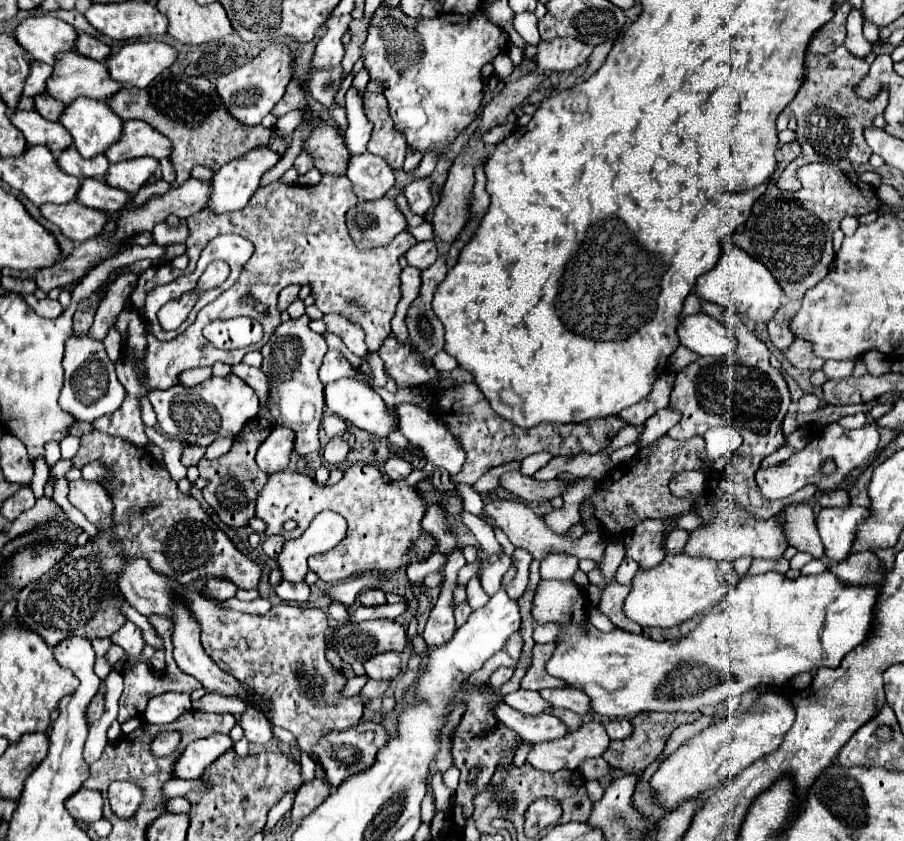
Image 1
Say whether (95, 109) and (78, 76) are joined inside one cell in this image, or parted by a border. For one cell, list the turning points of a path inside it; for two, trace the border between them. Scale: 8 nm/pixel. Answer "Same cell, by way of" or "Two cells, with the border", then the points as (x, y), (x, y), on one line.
Two cells, with the border (64, 105), (71, 104), (71, 102), (73, 102), (73, 100), (75, 100), (75, 98), (78, 97), (87, 97), (92, 98), (93, 100), (106, 101)

